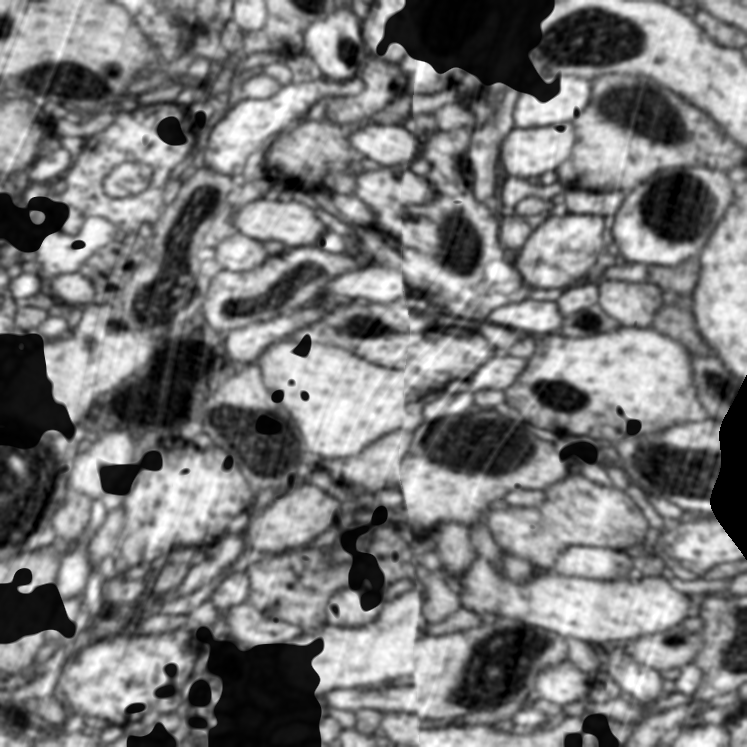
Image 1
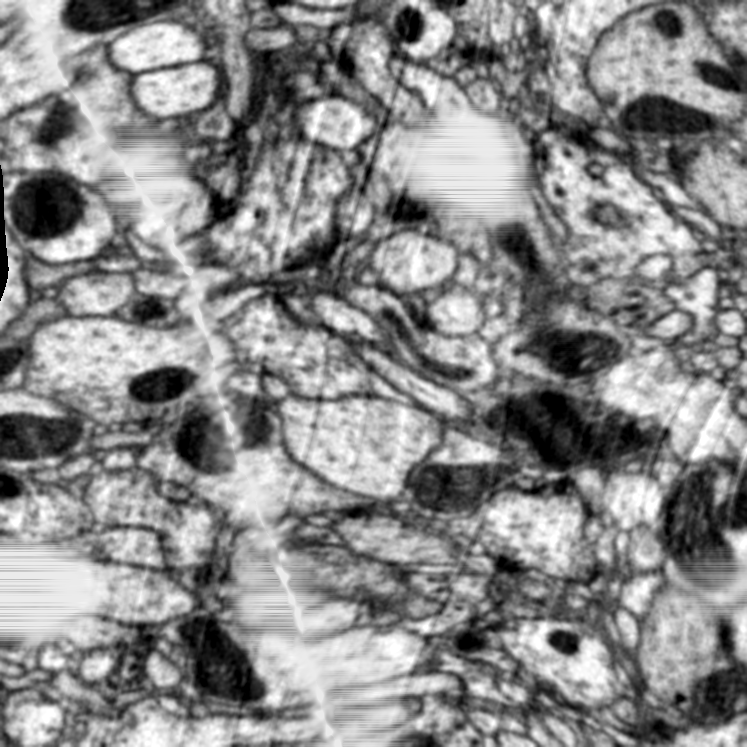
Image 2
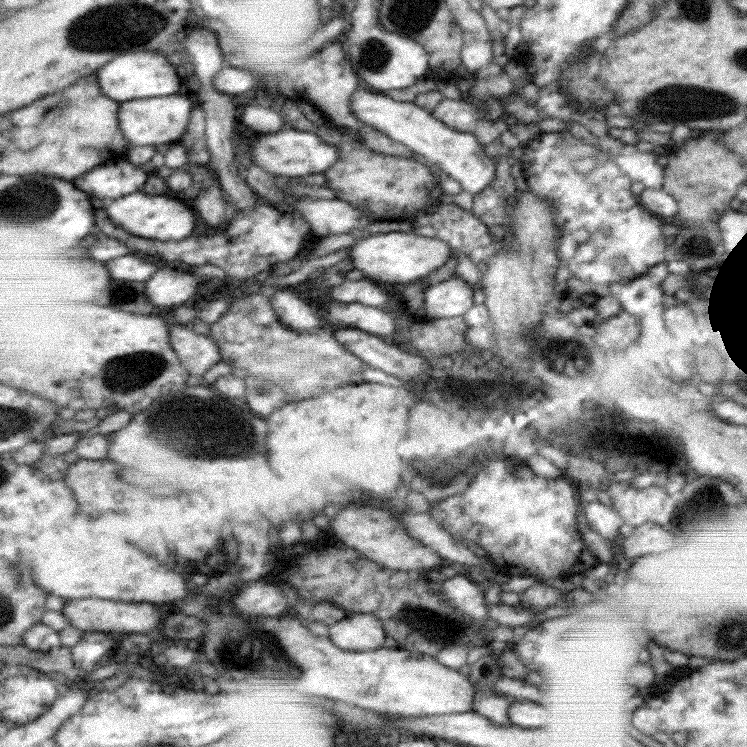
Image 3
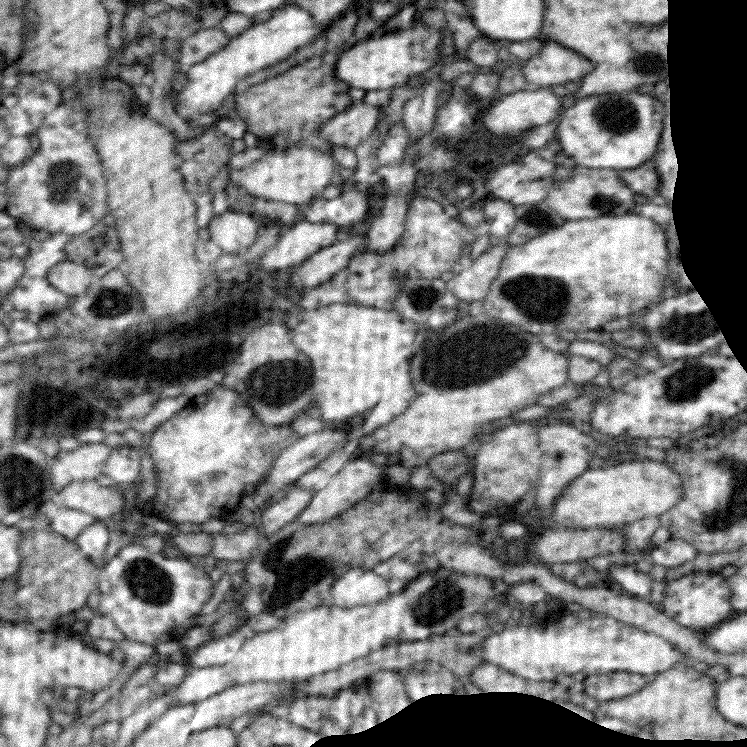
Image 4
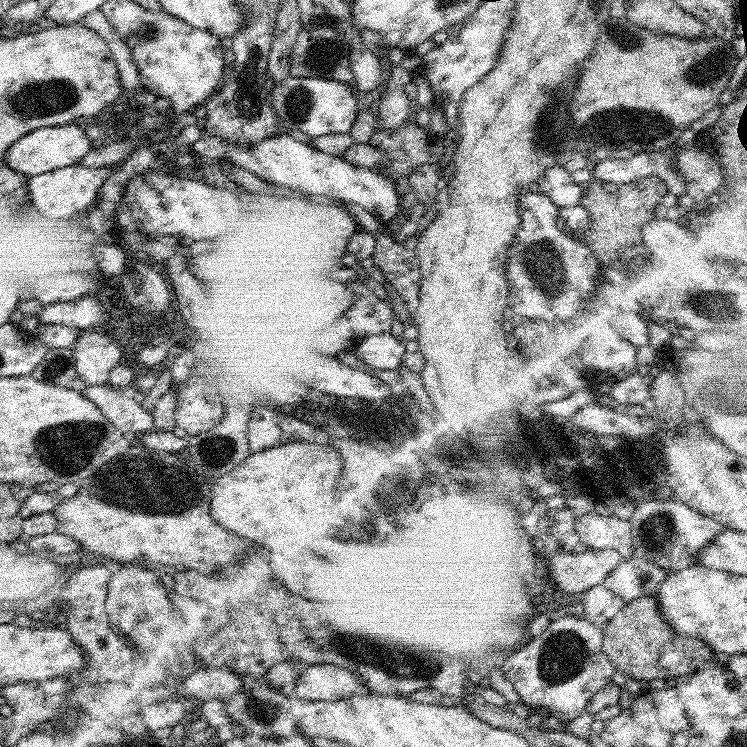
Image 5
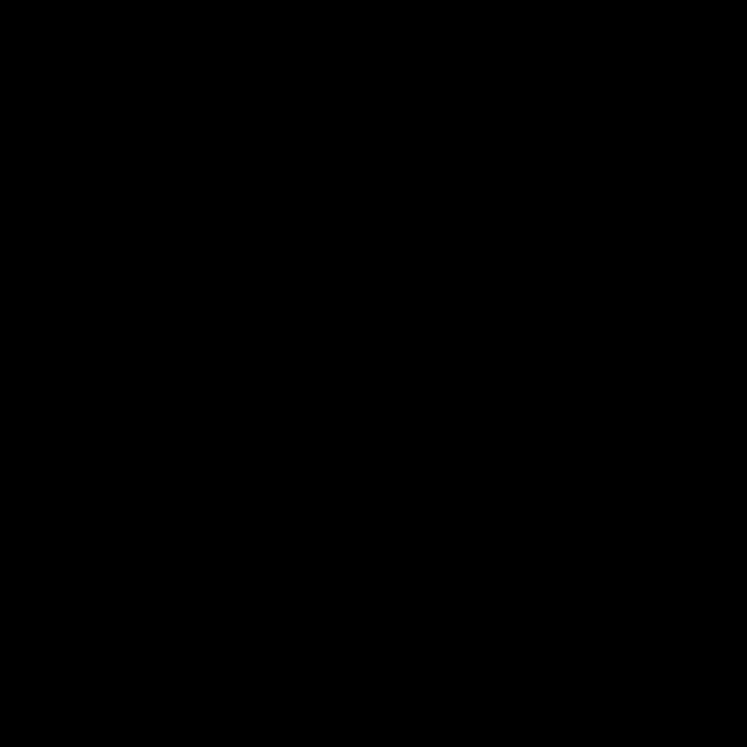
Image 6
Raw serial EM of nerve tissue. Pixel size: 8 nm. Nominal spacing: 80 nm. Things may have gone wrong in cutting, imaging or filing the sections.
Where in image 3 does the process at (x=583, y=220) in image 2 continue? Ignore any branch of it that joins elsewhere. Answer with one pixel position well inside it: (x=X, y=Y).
(x=604, y=235)

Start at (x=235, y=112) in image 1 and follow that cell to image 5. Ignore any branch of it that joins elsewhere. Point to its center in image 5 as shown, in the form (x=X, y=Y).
(x=281, y=160)

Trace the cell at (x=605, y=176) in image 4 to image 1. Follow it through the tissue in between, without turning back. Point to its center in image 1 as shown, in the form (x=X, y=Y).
(x=637, y=305)

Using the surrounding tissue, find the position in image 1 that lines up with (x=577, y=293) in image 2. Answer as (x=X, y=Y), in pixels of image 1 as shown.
(x=156, y=249)

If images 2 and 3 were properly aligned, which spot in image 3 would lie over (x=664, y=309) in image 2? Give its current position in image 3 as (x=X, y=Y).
(x=620, y=308)

